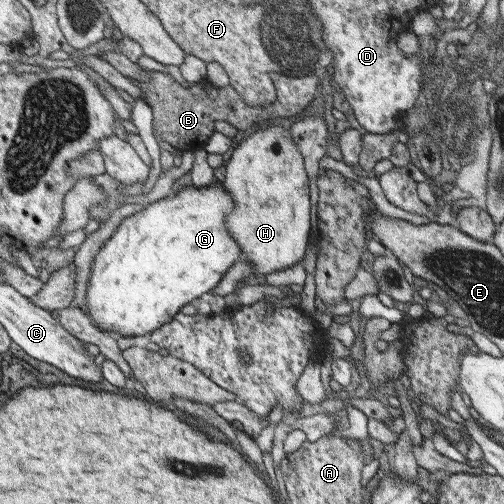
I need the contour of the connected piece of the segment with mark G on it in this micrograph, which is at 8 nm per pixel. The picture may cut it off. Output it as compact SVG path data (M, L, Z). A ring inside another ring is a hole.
M189 185L173 198L150 202L143 209L123 218L93 258L82 311L97 324L98 330L122 337L143 336L169 323L169 318L177 314L181 306L215 287L221 275L239 260L241 246L226 227L226 218L233 208L233 200L222 186L194 188Z

